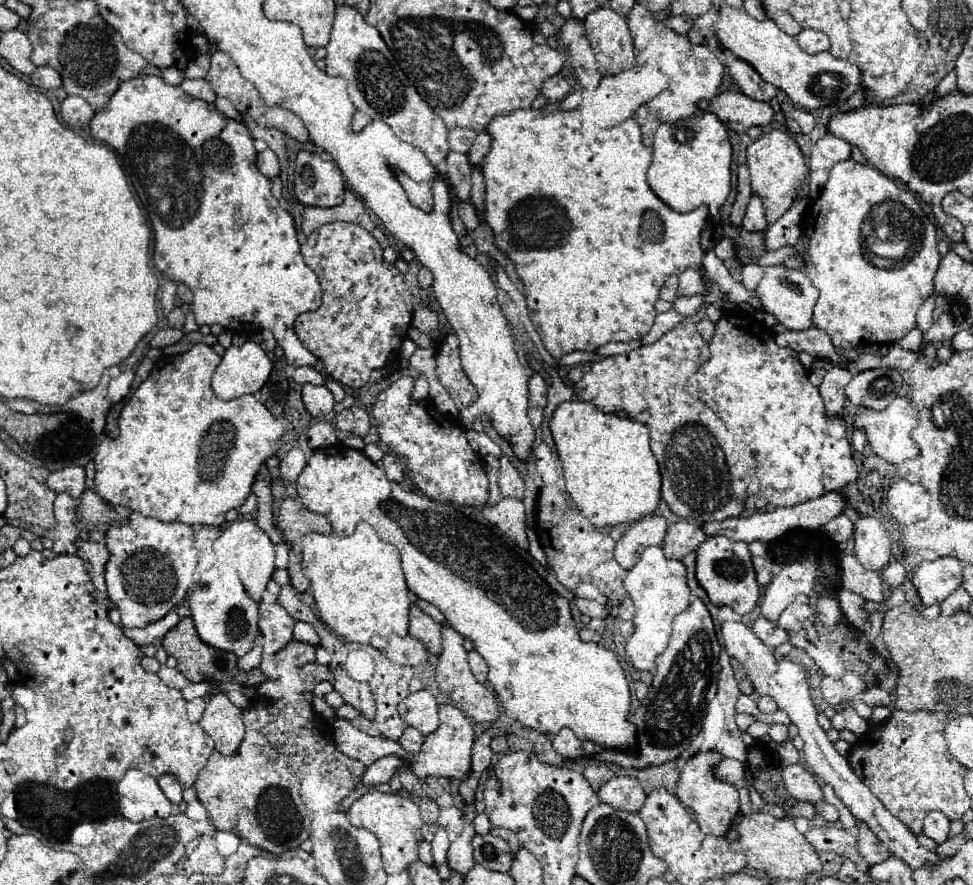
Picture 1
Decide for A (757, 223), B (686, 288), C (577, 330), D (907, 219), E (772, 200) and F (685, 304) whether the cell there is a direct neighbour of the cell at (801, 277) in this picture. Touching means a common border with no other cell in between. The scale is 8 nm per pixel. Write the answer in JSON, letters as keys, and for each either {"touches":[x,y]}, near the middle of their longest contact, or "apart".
{"A":"apart","B":"apart","C":{"touches":[759,299]},"D":{"touches":[816,299]},"E":"apart","F":"apart"}

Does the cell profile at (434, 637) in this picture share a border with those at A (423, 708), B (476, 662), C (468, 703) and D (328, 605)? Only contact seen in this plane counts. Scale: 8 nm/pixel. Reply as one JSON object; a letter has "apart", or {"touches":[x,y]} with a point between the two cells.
{"A":"apart","B":"apart","C":{"touches":[441,641]},"D":{"touches":[408,618]}}

